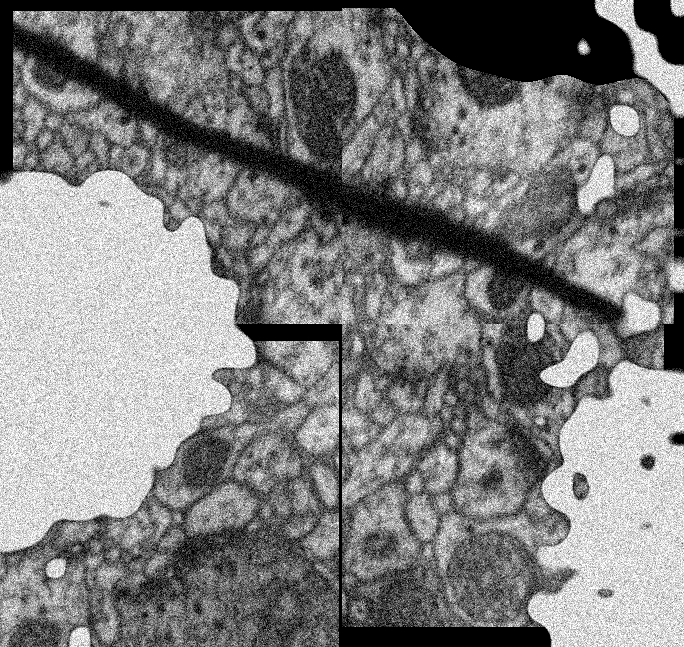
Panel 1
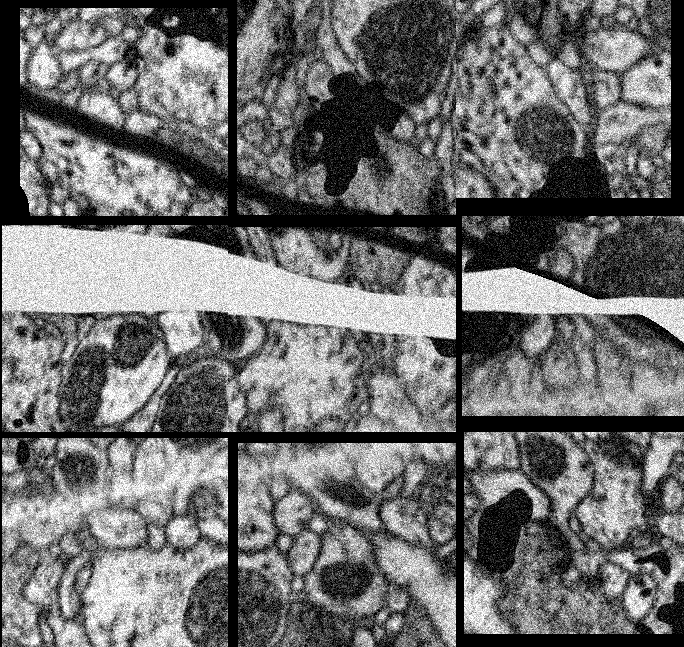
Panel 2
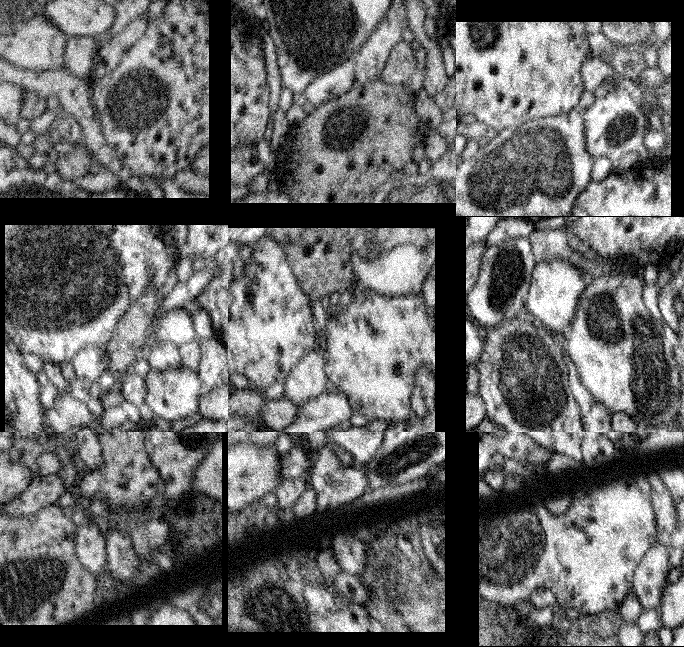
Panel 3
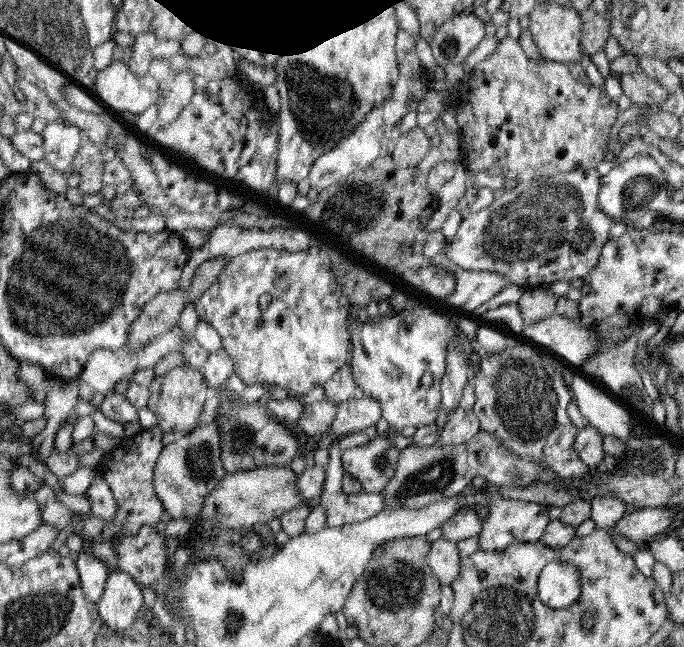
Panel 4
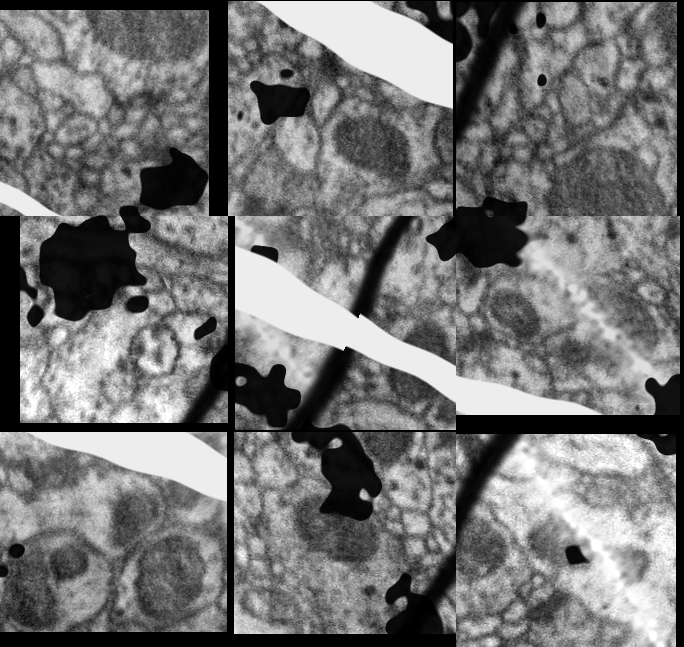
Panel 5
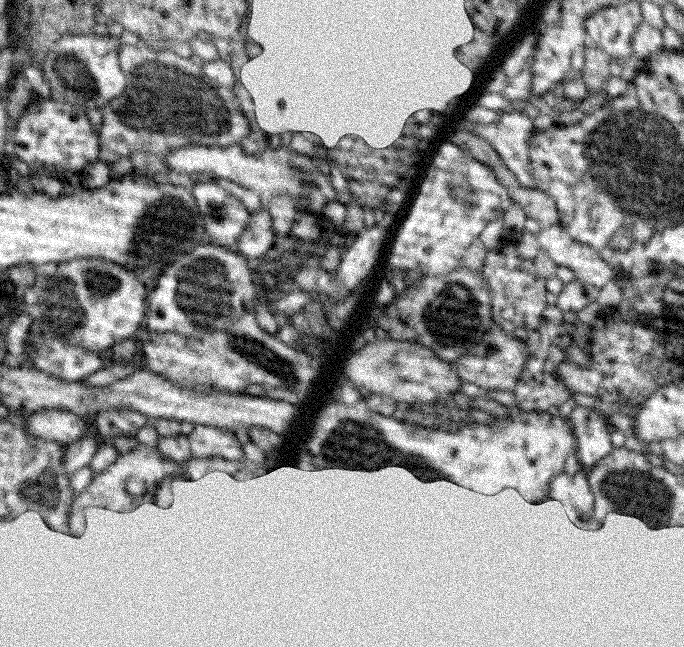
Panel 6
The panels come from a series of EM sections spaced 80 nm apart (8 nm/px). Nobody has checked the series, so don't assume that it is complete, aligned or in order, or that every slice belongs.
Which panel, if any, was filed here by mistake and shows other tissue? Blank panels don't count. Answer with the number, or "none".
none

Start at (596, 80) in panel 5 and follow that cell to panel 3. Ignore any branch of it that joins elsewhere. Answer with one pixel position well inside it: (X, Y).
(7, 99)

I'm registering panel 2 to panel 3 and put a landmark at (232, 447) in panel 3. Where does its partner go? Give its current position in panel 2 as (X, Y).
(500, 466)

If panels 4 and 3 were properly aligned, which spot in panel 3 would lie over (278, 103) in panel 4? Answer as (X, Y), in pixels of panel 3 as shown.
(268, 27)

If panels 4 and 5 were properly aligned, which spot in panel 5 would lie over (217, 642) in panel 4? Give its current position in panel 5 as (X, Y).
(651, 585)

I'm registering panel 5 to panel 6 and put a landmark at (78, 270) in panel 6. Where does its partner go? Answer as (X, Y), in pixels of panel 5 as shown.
(42, 556)

